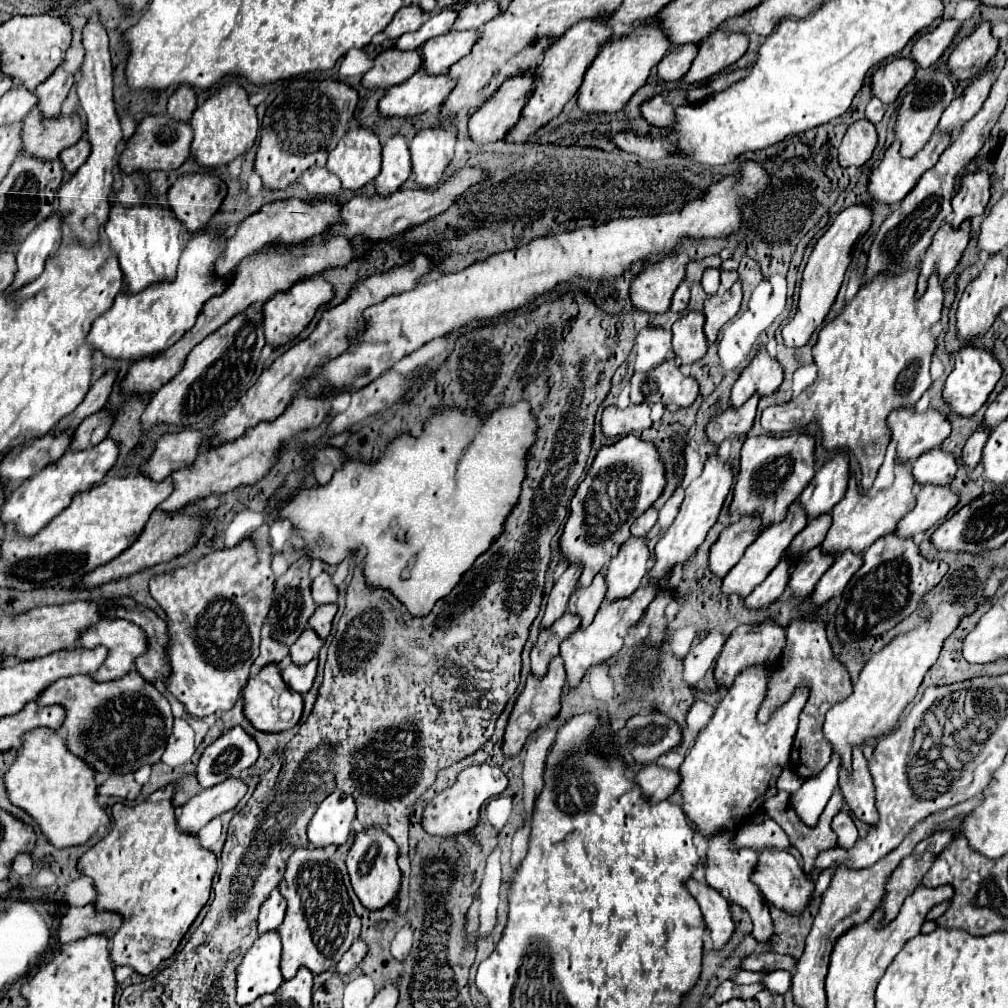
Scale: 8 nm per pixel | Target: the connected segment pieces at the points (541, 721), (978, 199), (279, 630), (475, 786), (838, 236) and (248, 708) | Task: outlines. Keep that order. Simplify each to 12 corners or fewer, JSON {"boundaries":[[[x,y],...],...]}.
{"boundaries":[[[554,656],[544,676],[528,674],[504,734],[516,756],[560,710],[566,670]],[[990,174],[962,176],[952,198],[952,226],[984,214],[990,200]],[[310,560],[274,584],[270,636],[292,646],[316,610]],[[498,766],[464,768],[436,794],[422,828],[454,838],[472,832],[486,800],[508,778]],[[866,204],[844,208],[816,242],[798,310],[782,328],[804,346],[824,322],[872,224]],[[276,664],[242,690],[244,716],[260,732],[298,724],[302,696]]]}

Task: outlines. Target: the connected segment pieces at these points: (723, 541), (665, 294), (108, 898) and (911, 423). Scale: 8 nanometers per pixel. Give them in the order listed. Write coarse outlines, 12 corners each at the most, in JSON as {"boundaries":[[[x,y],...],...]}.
{"boundaries":[[[760,516],[722,530],[710,570],[724,578],[762,530]],[[668,254],[632,282],[632,304],[664,314],[686,276],[686,262]],[[166,786],[112,806],[78,860],[116,912],[114,966],[148,976],[210,898],[216,856]],[[900,406],[888,416],[896,458],[908,462],[950,434],[946,414]]]}

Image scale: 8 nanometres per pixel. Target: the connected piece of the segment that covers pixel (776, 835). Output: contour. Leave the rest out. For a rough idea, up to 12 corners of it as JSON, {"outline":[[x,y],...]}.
{"outline":[[768,814],[762,824],[746,824],[734,846],[784,850],[790,842]]}

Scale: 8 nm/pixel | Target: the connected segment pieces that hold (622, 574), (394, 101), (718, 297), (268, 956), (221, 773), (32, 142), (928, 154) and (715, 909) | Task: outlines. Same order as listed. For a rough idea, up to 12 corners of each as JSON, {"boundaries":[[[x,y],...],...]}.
{"boundaries":[[[630,536],[606,568],[606,600],[628,598],[648,574],[646,538]],[[418,70],[380,100],[382,116],[438,108],[456,80]],[[736,282],[704,300],[704,334],[712,344],[742,302]],[[262,934],[236,970],[236,1004],[272,994],[280,936]],[[240,726],[206,746],[194,774],[200,788],[236,778],[258,760]],[[38,108],[24,118],[24,150],[40,160],[84,134],[78,112],[46,118]],[[948,138],[902,158],[894,140],[870,176],[870,194],[894,206],[938,162]],[[694,878],[686,888],[698,902],[714,948],[734,932],[728,902]]]}

